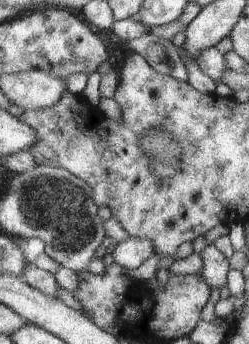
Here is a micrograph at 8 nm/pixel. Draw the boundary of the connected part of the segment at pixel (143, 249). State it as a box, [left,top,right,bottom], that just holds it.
[110,237,156,270]

